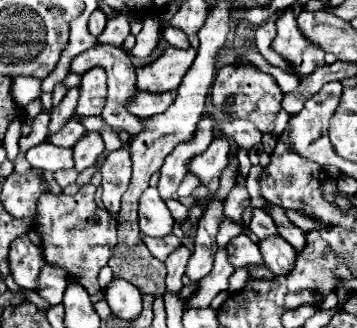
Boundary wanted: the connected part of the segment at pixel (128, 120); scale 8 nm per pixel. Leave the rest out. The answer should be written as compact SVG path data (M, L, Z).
M98 43L98 45L94 45L94 47L86 49L84 53L76 55L76 57L72 59L72 63L70 63L68 73L74 73L74 75L80 77L80 75L82 75L84 71L88 71L92 65L94 65L94 67L96 67L96 65L104 67L107 74L107 98L106 107L104 107L104 111L102 111L102 119L104 119L106 123L110 123L112 127L118 127L118 129L122 129L122 131L126 131L126 133L130 133L130 135L136 135L136 131L142 131L140 119L134 117L134 115L130 115L130 113L126 111L126 103L128 103L128 99L130 99L128 95L134 95L134 93L136 93L136 87L134 87L134 83L136 83L136 73L134 73L132 55L130 55L128 51L124 51L122 47L118 47L118 45L102 45L102 43Z

